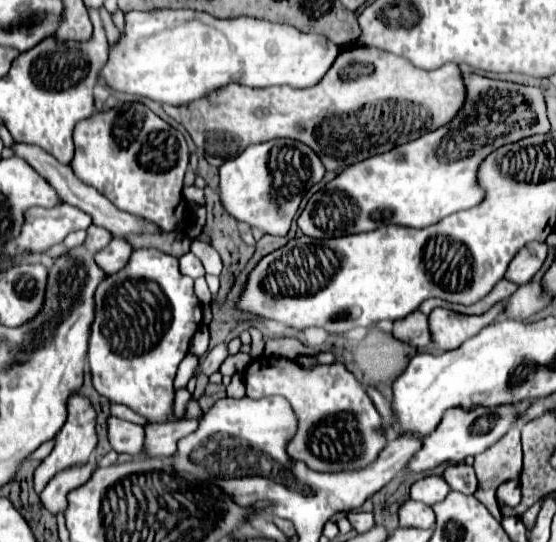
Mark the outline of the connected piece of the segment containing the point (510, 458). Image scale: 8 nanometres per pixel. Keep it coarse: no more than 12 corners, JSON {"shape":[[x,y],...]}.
{"shape":[[512,427],[476,455],[474,497],[500,522],[496,489],[522,471],[521,431]]}

